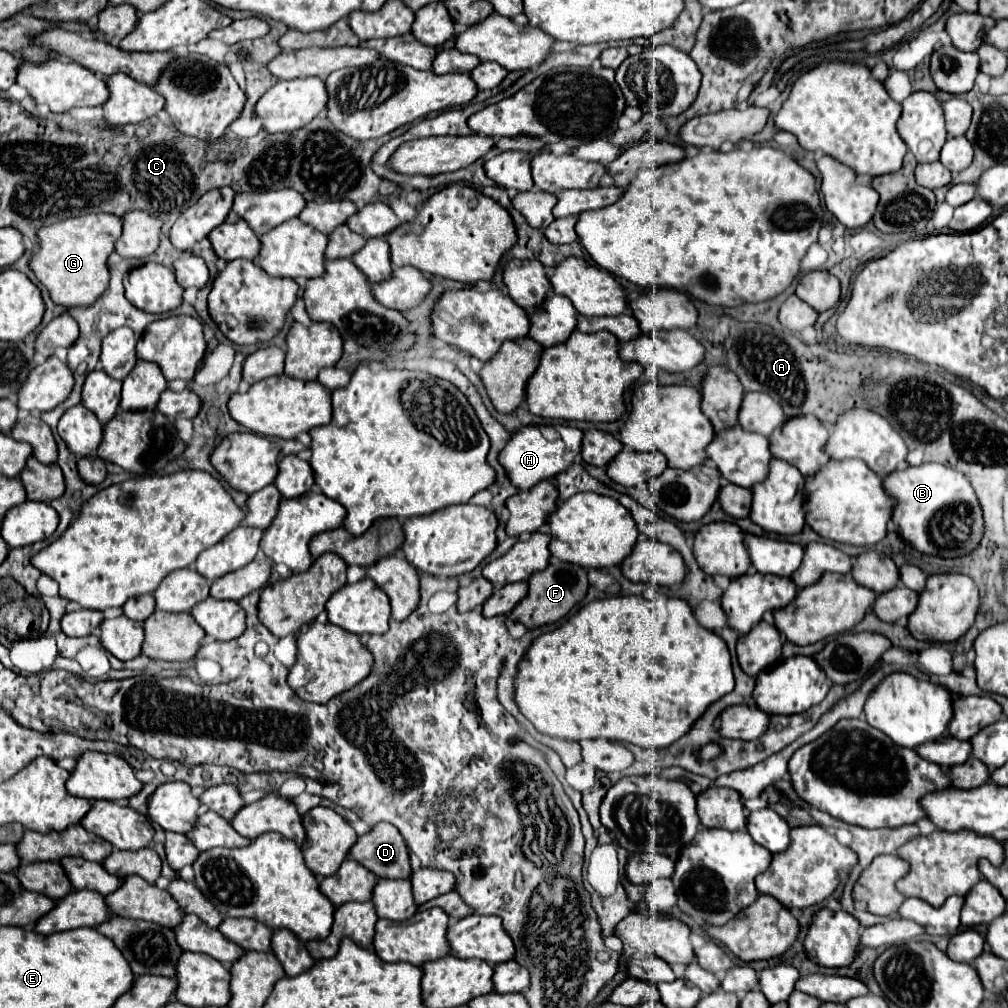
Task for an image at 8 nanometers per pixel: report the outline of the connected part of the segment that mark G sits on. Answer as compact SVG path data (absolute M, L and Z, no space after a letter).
M88 213L84 217L70 217L38 229L40 249L28 261L36 279L48 289L54 303L64 307L92 305L100 293L108 289L106 259L114 251L116 239L122 235L120 217L108 213Z

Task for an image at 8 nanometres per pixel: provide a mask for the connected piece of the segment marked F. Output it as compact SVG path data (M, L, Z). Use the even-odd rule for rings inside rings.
M558 563L558 565L548 565L540 573L532 573L528 579L528 595L512 609L512 619L524 623L528 629L542 627L546 623L556 623L562 617L570 613L570 609L580 603L588 591L588 577L586 569L580 565L568 565L568 563Z

